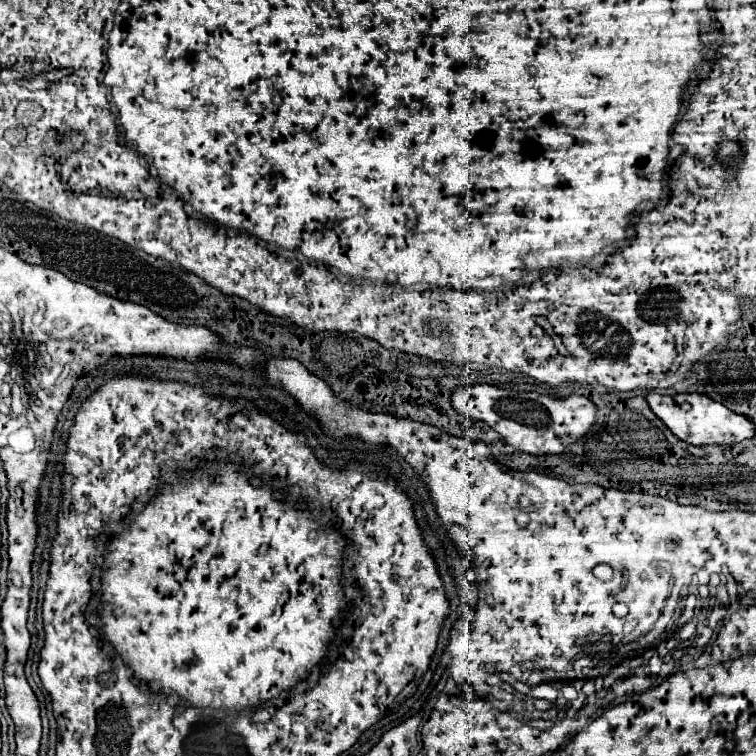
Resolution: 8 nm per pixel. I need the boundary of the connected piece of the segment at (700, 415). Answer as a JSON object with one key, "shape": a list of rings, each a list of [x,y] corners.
{"shape":[[[699,392],[685,394],[647,394],[647,404],[657,418],[665,422],[665,426],[683,442],[693,446],[705,444],[737,444],[755,436],[755,424],[741,414],[731,412],[719,402],[713,402],[709,396]]]}

